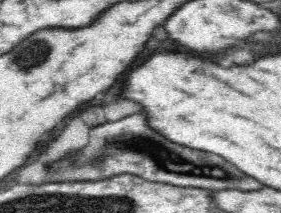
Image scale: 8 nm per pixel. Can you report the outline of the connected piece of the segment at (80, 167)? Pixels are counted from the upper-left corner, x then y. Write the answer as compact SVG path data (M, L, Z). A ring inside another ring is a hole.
M129 115L119 121L111 121L107 125L93 127L90 131L90 141L87 147L77 150L73 157L65 157L46 166L47 176L42 183L73 182L73 181L103 181L115 175L136 175L147 181L166 183L179 187L205 188L210 191L260 190L261 183L254 177L237 171L227 159L219 155L209 155L205 151L187 149L179 143L169 141L163 133L157 133L149 127L149 119L145 115Z

